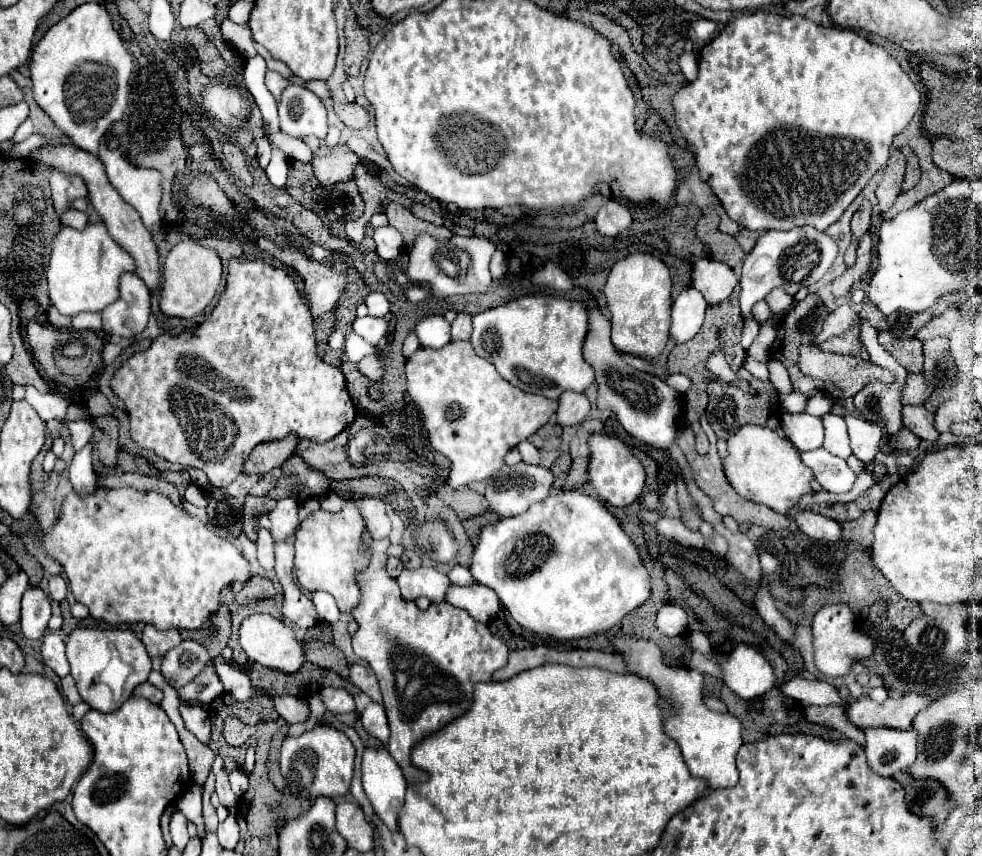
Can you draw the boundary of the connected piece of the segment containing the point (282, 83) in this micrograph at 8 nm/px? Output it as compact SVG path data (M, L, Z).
M268 71L268 73L266 73L266 87L268 87L270 93L274 95L276 103L280 103L280 95L282 95L282 91L284 91L288 85L290 85L290 83L288 83L282 75L278 75L278 73L274 73L274 71Z

